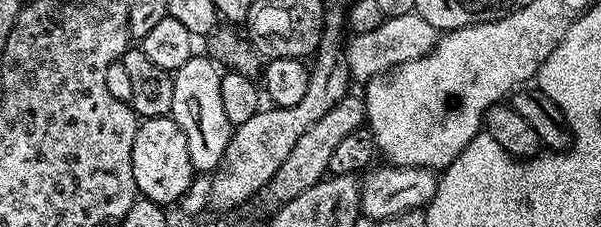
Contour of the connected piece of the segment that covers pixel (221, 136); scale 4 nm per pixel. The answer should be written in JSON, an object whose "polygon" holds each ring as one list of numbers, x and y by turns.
{"polygon":[[195,56,188,60,188,64,173,71,172,108,169,112,169,117,174,119,180,132,184,132,188,140,188,154,192,156,192,164,198,172,214,172,221,167,232,133,228,115,220,101,223,71,209,57,206,58]]}

